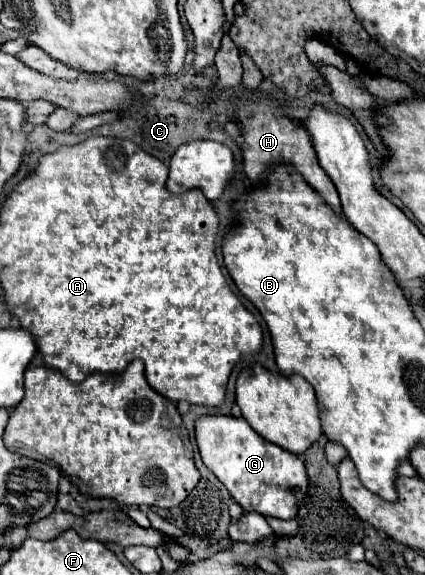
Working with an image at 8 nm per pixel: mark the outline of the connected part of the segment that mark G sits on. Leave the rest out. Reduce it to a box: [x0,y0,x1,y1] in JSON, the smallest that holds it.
[195,415,307,519]

